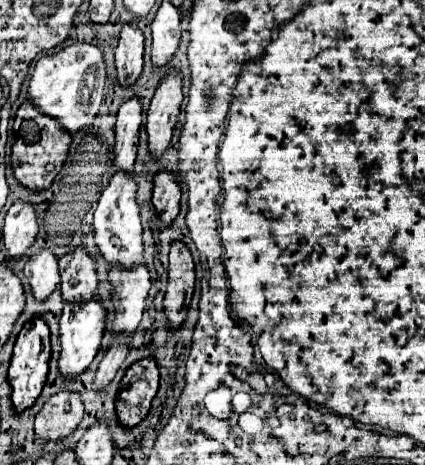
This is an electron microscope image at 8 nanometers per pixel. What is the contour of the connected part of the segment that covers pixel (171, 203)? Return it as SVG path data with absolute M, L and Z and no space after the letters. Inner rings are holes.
M171 171L157 173L153 189L153 207L165 225L173 225L175 217L179 215L179 197L181 189L175 183L173 173Z

